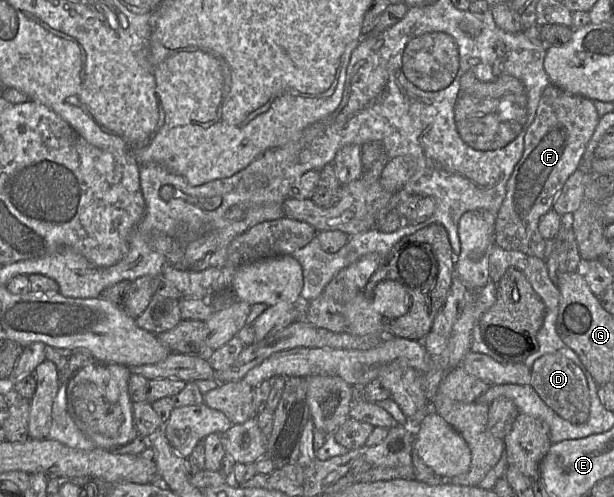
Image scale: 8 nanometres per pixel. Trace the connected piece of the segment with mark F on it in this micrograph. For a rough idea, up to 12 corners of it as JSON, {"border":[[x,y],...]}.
{"border":[[550,83],[494,243],[545,260],[540,218],[579,207],[592,100]]}

